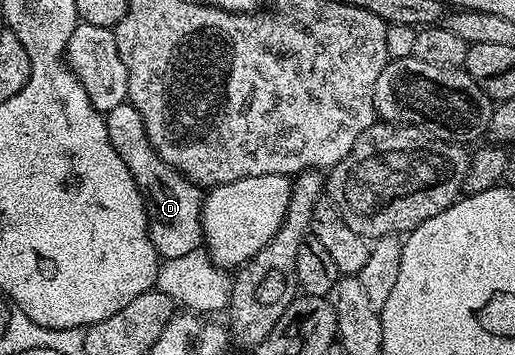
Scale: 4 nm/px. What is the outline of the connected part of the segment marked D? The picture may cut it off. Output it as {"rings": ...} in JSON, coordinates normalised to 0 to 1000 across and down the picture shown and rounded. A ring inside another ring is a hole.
{"rings":[[[250,282],[225,293],[225,304],[204,313],[210,394],[217,417],[225,417],[233,451],[249,462],[249,485],[256,485],[256,507],[276,544],[283,569],[283,628],[295,687],[303,699],[309,730],[365,721],[379,713],[394,690],[392,665],[392,563],[394,538],[346,482],[328,468],[295,417],[287,394],[287,372],[280,372],[280,338],[272,338],[272,315]]]}

